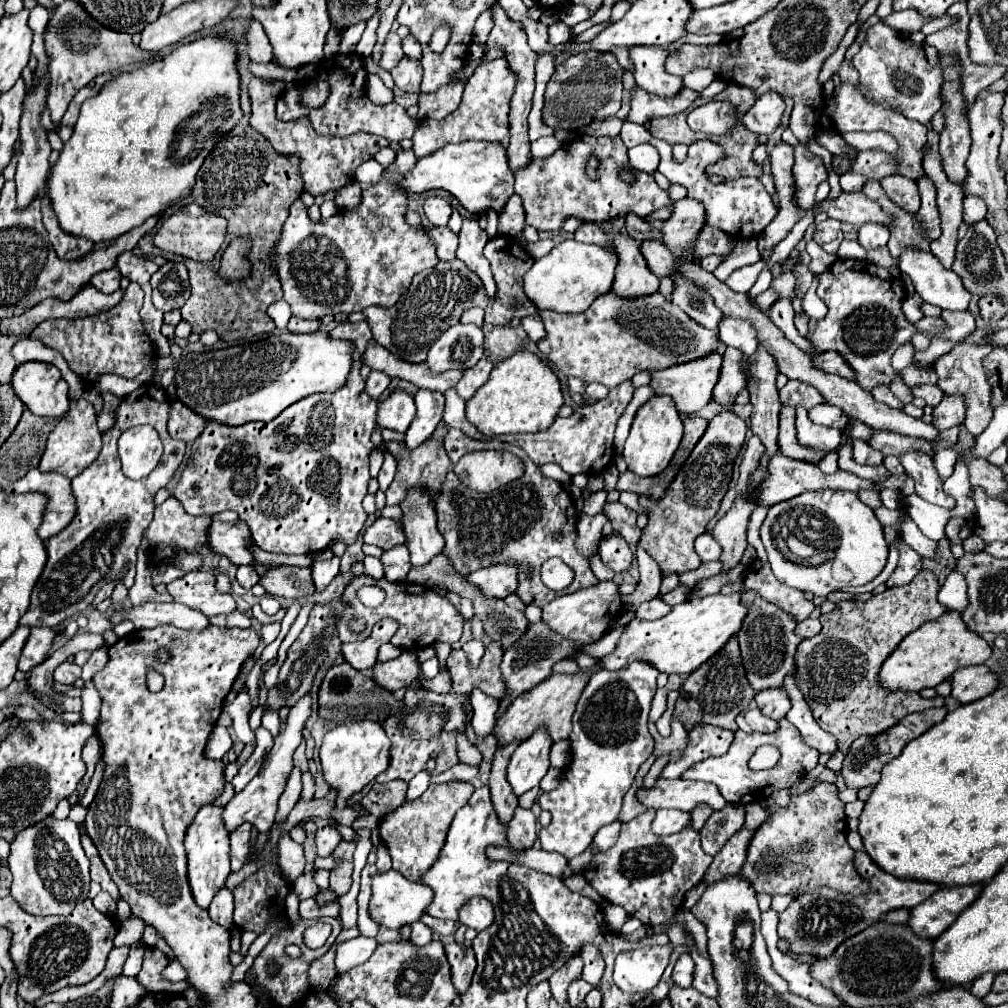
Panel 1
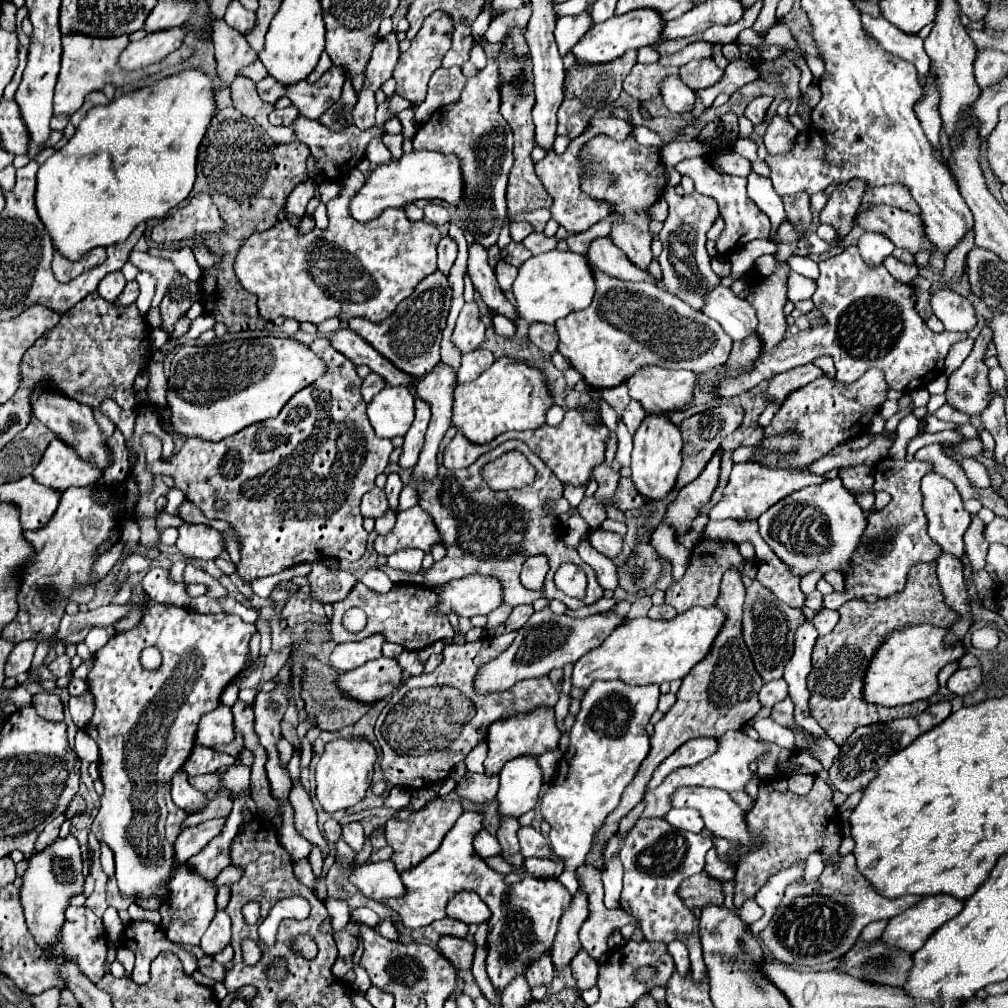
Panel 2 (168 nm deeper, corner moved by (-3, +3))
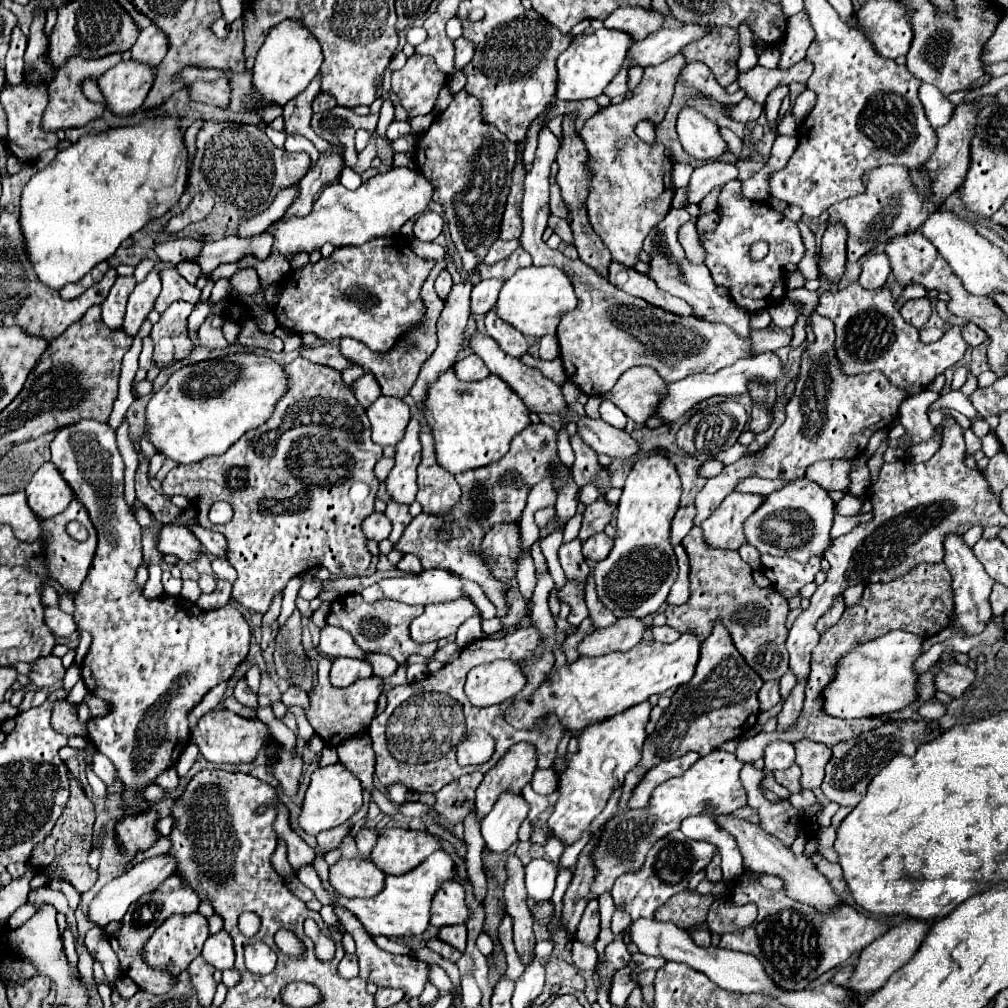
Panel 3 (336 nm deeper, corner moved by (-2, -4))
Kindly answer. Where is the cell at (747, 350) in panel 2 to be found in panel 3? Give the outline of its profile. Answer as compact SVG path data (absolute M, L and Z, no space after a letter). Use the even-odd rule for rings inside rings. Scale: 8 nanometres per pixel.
M763 328L763 330L751 330L751 352L753 354L761 354L761 352L773 352L781 346L789 346L793 338L793 330L781 330L781 328Z

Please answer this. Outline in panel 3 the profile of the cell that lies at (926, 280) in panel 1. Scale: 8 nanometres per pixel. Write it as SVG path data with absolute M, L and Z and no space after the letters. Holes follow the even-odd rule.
M967 322L965 326L963 326L963 330L961 330L961 334L963 334L963 340L973 348L973 346L979 346L987 336L985 336L985 332L981 330L981 328L977 328L975 324L971 324L971 322Z

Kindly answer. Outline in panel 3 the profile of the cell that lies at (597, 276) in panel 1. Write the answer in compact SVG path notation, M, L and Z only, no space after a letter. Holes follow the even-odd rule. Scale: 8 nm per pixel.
M529 266L517 270L501 288L497 300L497 314L513 324L525 336L541 338L545 334L555 334L559 318L577 308L577 296L573 282L563 270L555 266Z

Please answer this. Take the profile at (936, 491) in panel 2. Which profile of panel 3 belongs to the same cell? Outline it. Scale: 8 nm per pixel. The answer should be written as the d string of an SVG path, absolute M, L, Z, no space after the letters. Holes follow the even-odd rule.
M951 532L945 536L945 558L943 564L947 566L951 578L953 578L953 602L955 602L955 628L963 628L969 636L981 634L989 622L991 614L991 604L989 604L989 594L993 586L993 578L981 568L981 562L973 554L973 550L965 544L963 534Z

